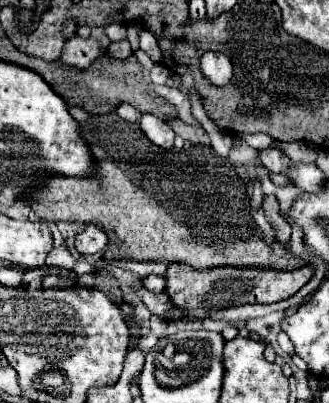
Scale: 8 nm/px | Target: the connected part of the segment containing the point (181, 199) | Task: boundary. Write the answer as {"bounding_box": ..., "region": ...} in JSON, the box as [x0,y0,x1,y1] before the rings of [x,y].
{"bounding_box":[24,112,302,270],"region":[[[116,112],[102,114],[102,116],[92,116],[88,122],[80,122],[80,126],[82,126],[82,134],[84,134],[88,146],[92,146],[92,154],[96,156],[102,180],[96,180],[96,178],[52,178],[52,180],[44,182],[44,186],[40,186],[40,190],[34,192],[34,198],[24,198],[30,204],[30,208],[42,220],[46,220],[46,222],[60,222],[60,220],[62,222],[82,222],[82,224],[90,224],[90,226],[100,228],[108,236],[108,248],[106,248],[106,254],[104,254],[106,260],[130,260],[130,262],[136,260],[136,262],[166,262],[166,264],[170,264],[170,262],[184,262],[188,266],[194,266],[196,270],[208,270],[208,268],[216,268],[216,266],[240,266],[240,268],[242,266],[256,266],[256,268],[296,270],[296,268],[302,266],[300,258],[292,256],[286,246],[282,246],[278,242],[274,246],[266,246],[264,244],[260,228],[256,226],[256,222],[248,214],[248,210],[250,210],[250,194],[246,192],[244,182],[236,174],[236,170],[230,164],[230,160],[220,156],[218,152],[214,152],[214,148],[210,144],[196,144],[190,150],[170,148],[170,150],[160,152],[162,148],[154,146],[148,138],[144,138],[144,132],[140,130],[138,122],[126,122]]]}

